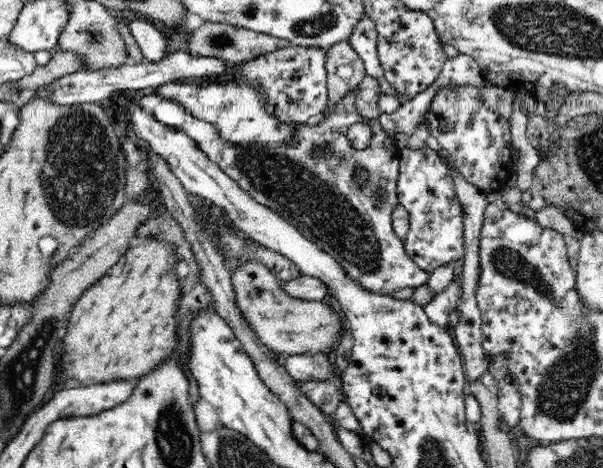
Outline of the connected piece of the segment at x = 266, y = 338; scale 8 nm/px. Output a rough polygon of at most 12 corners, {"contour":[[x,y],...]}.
{"contour":[[262,262],[231,272],[242,317],[278,356],[332,355],[333,302],[292,298]]}

